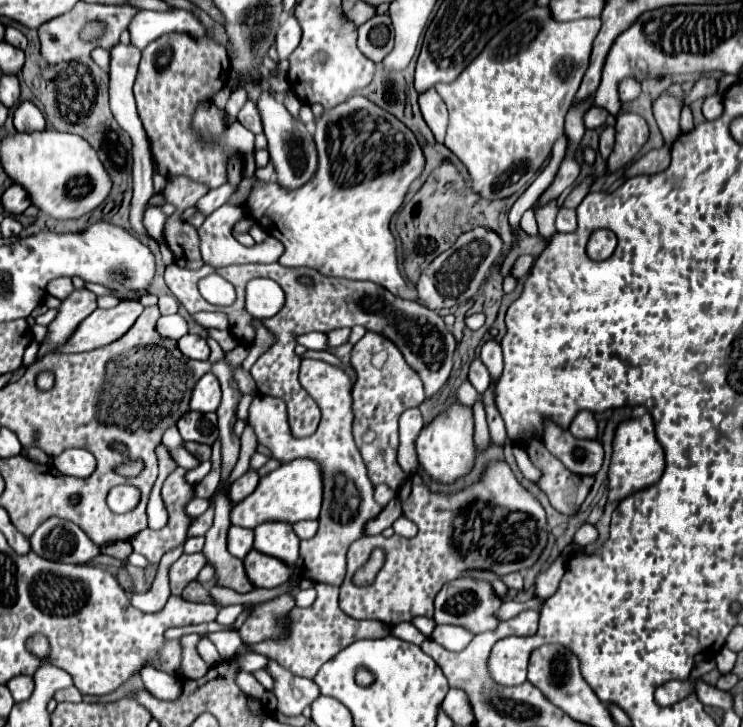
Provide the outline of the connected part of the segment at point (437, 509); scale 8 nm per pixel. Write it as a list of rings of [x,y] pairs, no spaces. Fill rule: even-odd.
[[[490,463],[482,481],[444,497],[440,493],[430,493],[420,475],[410,477],[410,497],[404,497],[404,489],[398,493],[402,501],[404,515],[418,525],[418,535],[414,539],[406,539],[400,535],[386,537],[362,537],[348,549],[348,573],[344,583],[340,585],[340,607],[346,615],[354,619],[378,619],[388,627],[398,625],[402,621],[410,621],[414,615],[432,617],[434,615],[434,597],[442,589],[444,583],[460,577],[466,569],[492,569],[498,575],[508,575],[514,571],[530,569],[542,555],[548,545],[548,531],[546,531],[546,511],[540,501],[524,489],[518,479],[514,477],[512,469],[506,463]],[[374,547],[380,547],[386,553],[386,563],[378,571],[372,585],[358,587],[354,585],[352,577],[358,569],[366,565]]]

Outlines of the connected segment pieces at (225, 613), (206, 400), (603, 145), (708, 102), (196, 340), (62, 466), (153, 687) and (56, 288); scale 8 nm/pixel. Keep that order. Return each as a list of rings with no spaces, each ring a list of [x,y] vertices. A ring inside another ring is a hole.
[[[244,605],[222,607],[222,609],[220,609],[220,613],[218,613],[218,617],[216,617],[216,621],[218,621],[218,623],[222,623],[222,625],[230,625],[230,623],[234,623],[234,617],[238,617],[238,615],[242,613],[242,609],[244,609]]]
[[[206,373],[194,387],[190,409],[192,411],[216,411],[220,407],[220,383],[212,373]]]
[[[606,127],[600,135],[600,155],[602,159],[608,159],[608,155],[612,153],[614,147],[614,127]]]
[[[710,95],[704,99],[704,105],[702,105],[702,113],[706,119],[716,119],[722,115],[722,103],[720,103],[720,97],[718,95]]]
[[[184,335],[182,339],[178,339],[178,349],[190,359],[206,361],[210,357],[210,347],[200,335]]]
[[[66,449],[62,455],[53,459],[53,466],[62,475],[87,478],[96,468],[96,459],[86,449]]]
[[[150,665],[142,667],[140,677],[146,683],[146,689],[158,699],[170,699],[172,701],[182,691],[182,685],[180,685],[180,681],[176,677],[166,675],[164,671],[158,671],[158,669],[150,667]]]
[[[58,277],[58,279],[54,279],[54,281],[48,283],[46,291],[48,291],[50,295],[58,297],[58,299],[66,299],[66,297],[74,291],[74,287],[72,287],[70,277]]]

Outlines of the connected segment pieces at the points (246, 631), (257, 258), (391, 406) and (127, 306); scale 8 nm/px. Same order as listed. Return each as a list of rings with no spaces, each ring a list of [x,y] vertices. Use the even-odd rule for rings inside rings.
[[[280,595],[272,601],[260,603],[238,631],[242,641],[260,643],[264,639],[276,639],[280,635],[280,627],[276,625],[276,621],[282,621],[292,607],[294,607],[292,595]]]
[[[228,202],[222,207],[218,207],[214,213],[210,213],[206,217],[206,221],[200,225],[198,235],[200,235],[200,251],[202,251],[202,259],[204,263],[212,265],[212,267],[226,267],[226,265],[263,263],[270,264],[278,261],[284,253],[284,247],[278,239],[274,239],[272,235],[266,237],[264,243],[258,243],[254,247],[244,247],[242,243],[238,243],[232,235],[232,225],[238,222],[244,216],[243,207],[230,205]]]
[[[368,331],[352,349],[350,359],[358,381],[352,389],[352,413],[354,413],[354,441],[362,459],[368,469],[368,477],[372,485],[388,485],[390,489],[398,491],[408,475],[396,463],[396,449],[398,449],[398,419],[400,415],[410,409],[418,407],[424,401],[422,381],[418,373],[402,359],[402,353],[394,347],[390,339]],[[378,359],[378,361],[376,361]]]
[[[120,301],[114,309],[96,309],[76,327],[62,347],[56,347],[54,353],[86,353],[114,343],[136,323],[142,309],[144,307],[138,301]]]

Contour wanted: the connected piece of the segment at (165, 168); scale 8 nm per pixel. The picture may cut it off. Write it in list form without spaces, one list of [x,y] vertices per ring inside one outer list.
[[[166,33],[142,51],[134,97],[142,125],[152,139],[152,153],[164,177],[186,175],[192,181],[200,181],[216,189],[226,183],[226,157],[234,151],[248,153],[254,149],[254,133],[238,121],[228,127],[224,137],[216,143],[198,141],[190,125],[196,105],[208,101],[210,95],[224,87],[228,79],[228,65],[230,61],[224,47],[214,45],[210,37],[196,39],[186,33]]]

